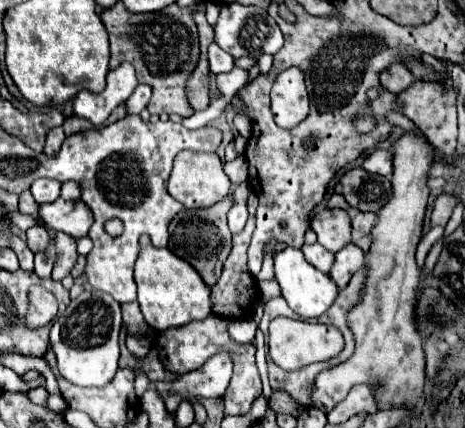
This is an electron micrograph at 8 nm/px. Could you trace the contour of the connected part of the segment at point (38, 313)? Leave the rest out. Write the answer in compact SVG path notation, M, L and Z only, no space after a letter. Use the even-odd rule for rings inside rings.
M35 285L29 293L27 327L43 327L57 315L57 299L43 285Z

